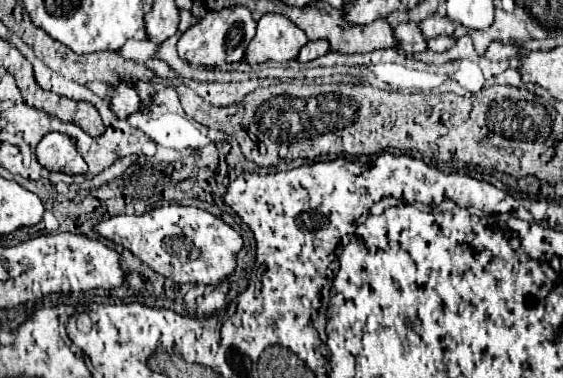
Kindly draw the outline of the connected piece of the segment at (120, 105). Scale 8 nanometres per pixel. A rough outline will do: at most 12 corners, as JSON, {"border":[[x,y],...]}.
{"border":[[131,84],[113,86],[109,102],[123,120],[139,110],[141,98]]}

